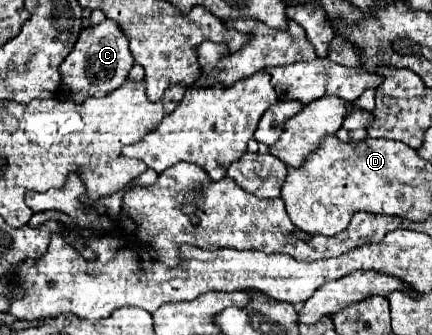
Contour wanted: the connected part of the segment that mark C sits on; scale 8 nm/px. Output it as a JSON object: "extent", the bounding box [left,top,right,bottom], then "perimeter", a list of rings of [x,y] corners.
{"extent":[59,19,135,103],"perimeter":[[[105,19],[103,23],[95,27],[85,27],[77,39],[77,45],[69,53],[69,57],[61,63],[61,85],[59,89],[69,89],[73,97],[59,97],[63,101],[81,103],[89,97],[105,97],[107,93],[119,89],[135,61],[129,61],[129,41],[121,33],[119,25],[111,19]]]}

